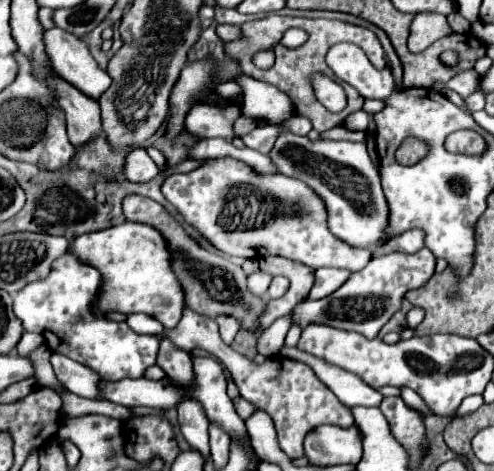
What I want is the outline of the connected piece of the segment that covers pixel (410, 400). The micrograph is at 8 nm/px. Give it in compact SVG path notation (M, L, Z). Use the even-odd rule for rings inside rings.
M401 387L400 390L401 397L407 406L419 411L426 416L431 414L423 399L415 391L412 391L407 387Z

